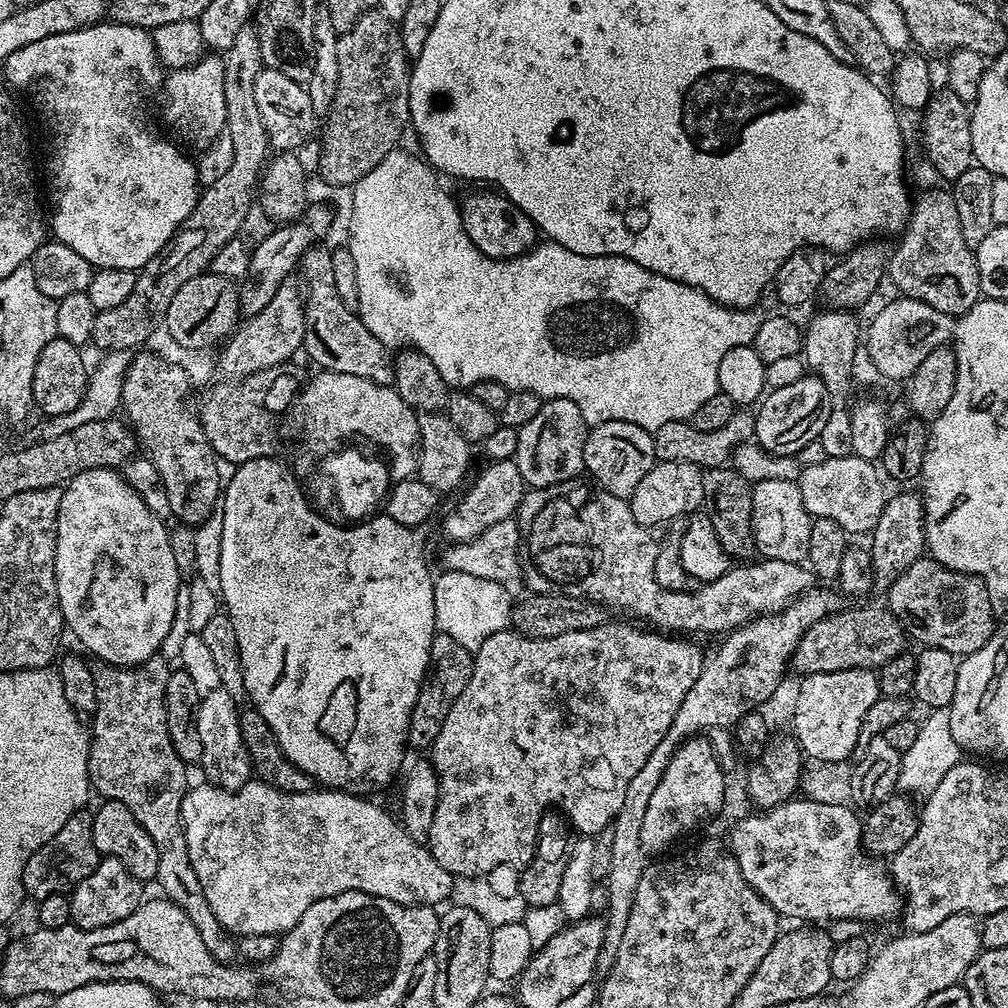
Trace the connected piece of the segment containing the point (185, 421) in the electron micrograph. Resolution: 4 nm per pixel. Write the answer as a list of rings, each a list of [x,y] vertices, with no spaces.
[[[147,350],[141,351],[131,357],[125,371],[120,408],[139,447],[152,459],[166,486],[173,517],[181,525],[197,526],[218,508],[222,481],[216,469],[218,457],[202,430],[199,415],[188,409],[188,377],[187,368],[171,365]]]

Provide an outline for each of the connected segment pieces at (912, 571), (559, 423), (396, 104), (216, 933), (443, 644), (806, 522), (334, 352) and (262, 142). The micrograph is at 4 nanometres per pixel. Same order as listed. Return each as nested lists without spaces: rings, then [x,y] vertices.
[[[921,558],[918,562],[911,564],[898,579],[888,585],[886,595],[888,595],[887,611],[895,616],[896,621],[911,639],[913,636],[914,639],[921,640],[919,642],[921,645],[941,648],[957,658],[970,656],[976,650],[981,650],[998,628],[998,621],[992,611],[990,594],[983,580],[978,576],[944,568],[937,560],[931,558]]]
[[[548,398],[541,403],[538,414],[515,433],[515,461],[528,488],[549,488],[566,484],[584,472],[584,438],[586,425],[578,406],[569,400]]]
[[[379,10],[360,16],[352,29],[339,33],[336,41],[338,54],[338,86],[334,90],[334,102],[328,108],[324,120],[324,133],[320,136],[320,176],[336,188],[354,186],[391,148],[401,143],[400,135],[409,127],[408,119],[408,78],[410,58],[405,55],[400,42],[397,25],[388,20]]]
[[[160,658],[147,660],[135,668],[95,669],[97,710],[90,716],[88,782],[100,798],[122,802],[138,818],[142,830],[154,838],[154,846],[158,848],[155,883],[164,891],[163,899],[178,906],[194,922],[194,930],[198,930],[206,950],[210,950],[219,964],[232,964],[238,956],[237,941],[221,926],[214,910],[210,910],[210,902],[206,902],[202,882],[198,882],[198,874],[194,874],[190,862],[184,823],[180,820],[180,803],[190,781],[189,769],[174,754],[166,726],[164,695],[169,671],[169,665],[164,665]]]
[[[437,634],[432,637],[428,669],[424,671],[424,681],[420,684],[420,693],[414,702],[414,710],[410,714],[407,747],[431,749],[438,738],[438,730],[442,730],[442,722],[446,722],[446,714],[450,714],[450,706],[466,690],[466,682],[470,682],[472,673],[473,653],[468,652],[454,638]]]
[[[758,480],[752,484],[750,531],[755,551],[760,551],[761,557],[795,564],[807,561],[813,519],[802,502],[799,483],[791,480]]]
[[[313,246],[301,257],[298,276],[304,279],[302,303],[304,305],[303,355],[308,355],[317,369],[334,374],[354,374],[385,386],[392,382],[392,361],[389,349],[360,321],[359,315],[344,305],[336,289],[336,268],[332,256],[324,246]]]
[[[246,26],[238,34],[238,38],[234,38],[234,46],[228,48],[226,55],[223,57],[223,62],[226,118],[228,119],[226,137],[228,136],[229,142],[232,143],[232,161],[225,166],[224,173],[209,188],[207,185],[201,191],[200,199],[196,201],[190,218],[185,222],[184,227],[172,237],[170,243],[164,247],[163,252],[154,258],[150,258],[150,262],[146,262],[143,268],[136,272],[136,285],[134,291],[126,298],[126,302],[122,302],[122,306],[114,306],[114,310],[96,313],[90,344],[91,347],[101,348],[101,353],[126,351],[132,354],[143,349],[147,339],[150,338],[150,334],[154,333],[158,325],[163,324],[166,318],[166,310],[170,310],[170,302],[173,300],[174,294],[178,294],[179,288],[185,282],[190,282],[190,278],[200,276],[211,269],[214,254],[218,254],[218,250],[222,250],[222,246],[226,246],[226,242],[235,240],[241,235],[240,227],[243,226],[248,211],[254,208],[254,193],[258,188],[258,177],[269,159],[270,145],[266,130],[262,126],[262,120],[258,118],[258,110],[254,106],[254,90],[252,87],[254,86],[254,78],[258,78],[262,65],[256,34],[251,27]]]

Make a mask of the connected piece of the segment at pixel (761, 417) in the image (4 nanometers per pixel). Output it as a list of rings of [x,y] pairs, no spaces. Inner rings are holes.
[[[813,374],[798,378],[798,382],[790,382],[790,386],[771,389],[759,401],[758,407],[754,412],[754,440],[771,456],[795,456],[806,442],[819,440],[830,411],[826,386]]]

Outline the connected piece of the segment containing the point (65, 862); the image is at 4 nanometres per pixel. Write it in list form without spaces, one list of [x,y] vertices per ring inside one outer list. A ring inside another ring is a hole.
[[[81,810],[66,818],[66,826],[62,830],[52,833],[44,845],[34,850],[24,867],[22,882],[24,891],[33,901],[40,901],[42,898],[50,898],[50,894],[59,892],[68,894],[76,885],[82,883],[94,870],[102,859],[100,851],[94,846],[94,822],[93,813],[88,810]]]

